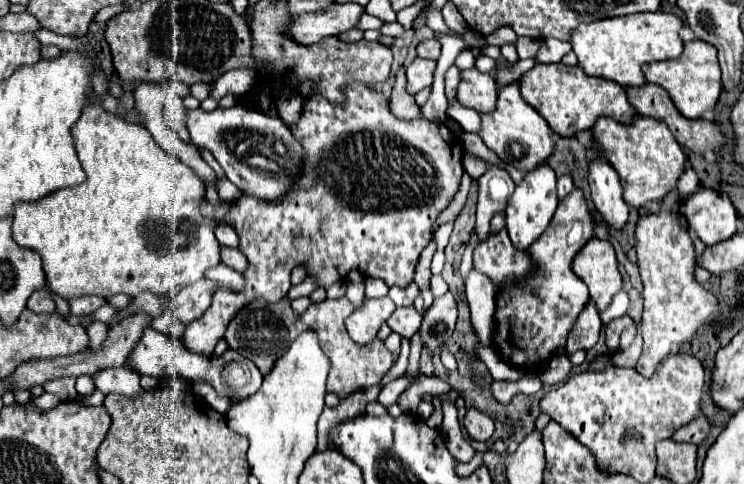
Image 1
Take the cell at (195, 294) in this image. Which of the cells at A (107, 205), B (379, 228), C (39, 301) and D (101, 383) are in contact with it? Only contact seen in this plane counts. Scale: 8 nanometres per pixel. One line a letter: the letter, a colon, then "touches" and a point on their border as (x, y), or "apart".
A: touches (186, 285)
B: touches (206, 309)
C: apart
D: apart

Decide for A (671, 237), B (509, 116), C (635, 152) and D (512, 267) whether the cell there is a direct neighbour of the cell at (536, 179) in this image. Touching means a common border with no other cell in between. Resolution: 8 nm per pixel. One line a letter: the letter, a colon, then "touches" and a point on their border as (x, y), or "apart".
A: apart
B: touches (534, 167)
C: apart
D: touches (512, 243)

